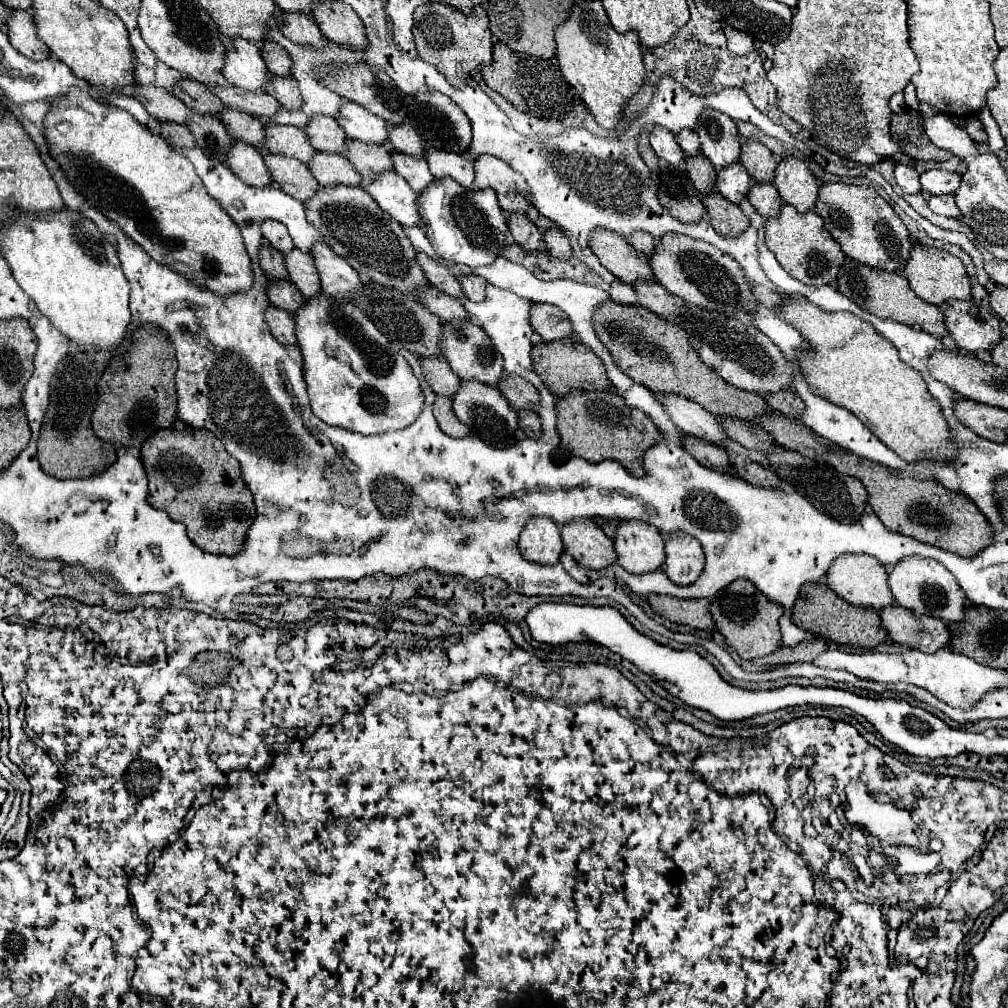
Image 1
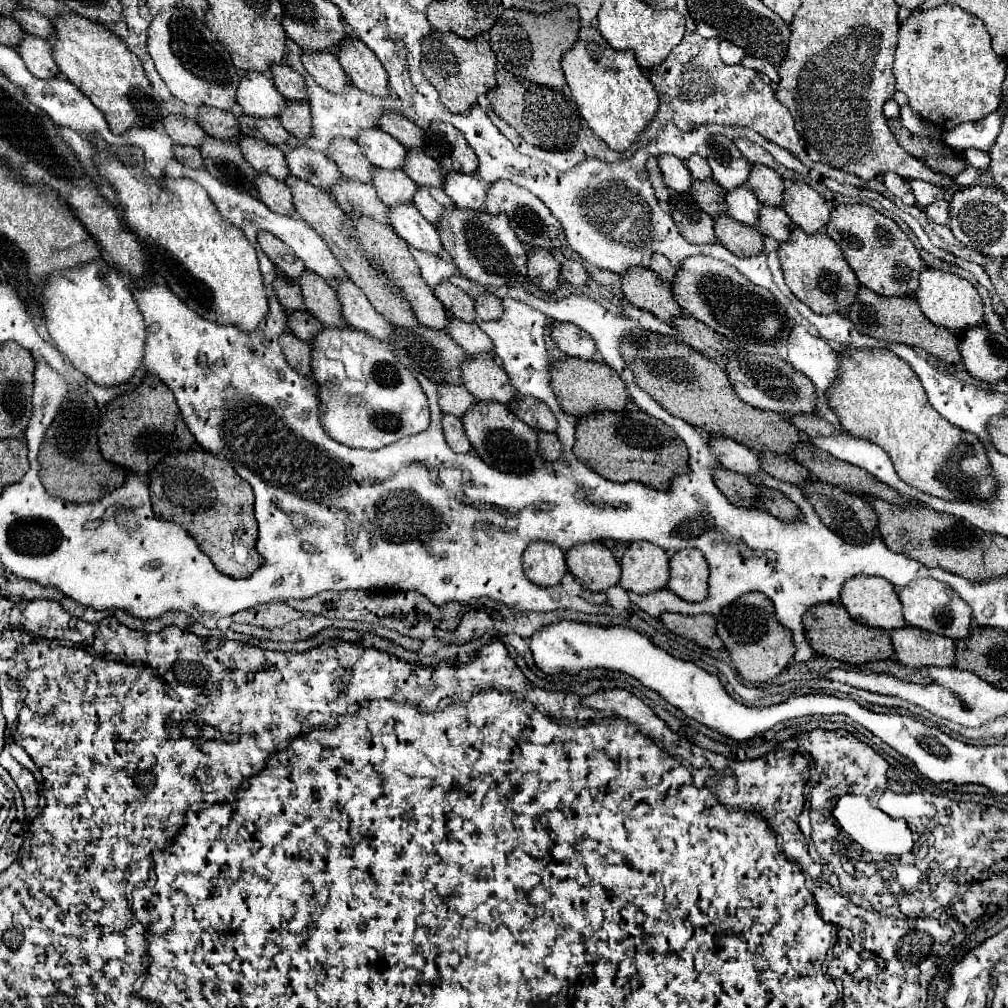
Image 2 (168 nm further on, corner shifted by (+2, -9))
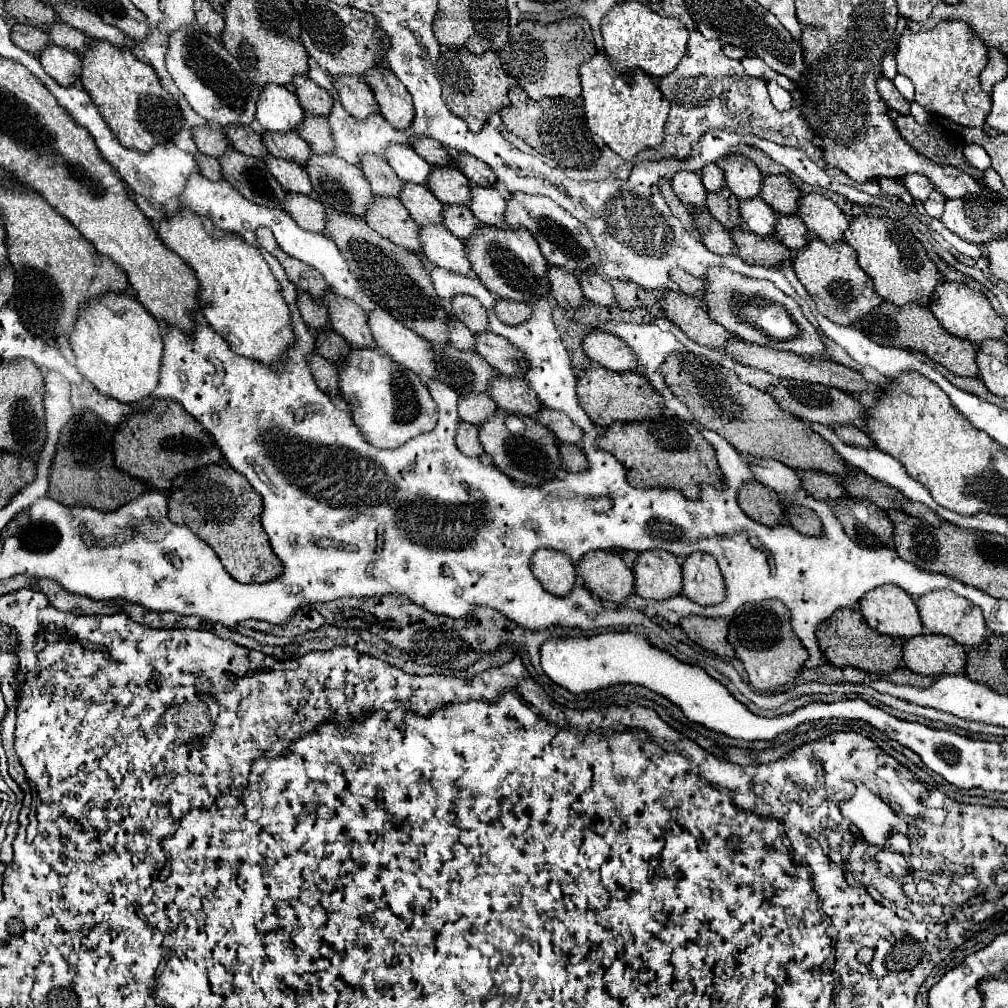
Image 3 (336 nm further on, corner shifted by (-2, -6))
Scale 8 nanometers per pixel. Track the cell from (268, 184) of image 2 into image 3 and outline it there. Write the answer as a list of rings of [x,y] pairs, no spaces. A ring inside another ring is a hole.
[[[287,194],[283,208],[289,212],[289,216],[305,230],[325,234],[325,222],[327,212],[321,200],[309,198],[303,194]]]

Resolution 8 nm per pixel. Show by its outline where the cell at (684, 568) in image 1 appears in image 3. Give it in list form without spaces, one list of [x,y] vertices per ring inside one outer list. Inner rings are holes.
[[[695,552],[685,558],[683,594],[701,606],[715,606],[725,600],[725,580],[711,554]]]

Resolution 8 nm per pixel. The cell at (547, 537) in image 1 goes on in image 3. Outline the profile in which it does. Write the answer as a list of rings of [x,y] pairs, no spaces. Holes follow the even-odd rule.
[[[537,550],[531,558],[531,570],[549,594],[567,596],[573,590],[575,566],[563,552]]]

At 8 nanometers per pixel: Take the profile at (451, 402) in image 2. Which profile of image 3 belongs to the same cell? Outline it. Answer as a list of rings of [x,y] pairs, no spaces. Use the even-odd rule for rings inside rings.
[[[465,394],[459,400],[459,416],[463,422],[481,426],[497,412],[497,404],[489,394]]]

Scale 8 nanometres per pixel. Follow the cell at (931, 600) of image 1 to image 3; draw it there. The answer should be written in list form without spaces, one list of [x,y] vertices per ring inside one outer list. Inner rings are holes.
[[[939,590],[939,592],[923,594],[917,600],[917,608],[919,608],[921,622],[923,622],[927,632],[949,636],[949,638],[953,638],[955,642],[959,642],[963,646],[979,646],[979,644],[983,644],[985,634],[987,634],[987,626],[985,626],[981,610],[975,604],[971,604],[969,600],[957,596],[955,592]]]

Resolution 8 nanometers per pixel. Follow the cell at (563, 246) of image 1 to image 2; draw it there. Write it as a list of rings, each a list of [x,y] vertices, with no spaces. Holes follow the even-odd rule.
[[[565,257],[561,261],[561,277],[577,289],[589,283],[589,275],[587,275],[583,263],[579,259],[571,259],[571,257]]]

